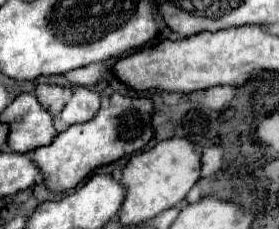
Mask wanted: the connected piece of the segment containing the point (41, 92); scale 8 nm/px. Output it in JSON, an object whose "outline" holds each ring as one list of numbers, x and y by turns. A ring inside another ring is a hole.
{"outline":[[40,84,36,88,36,98,42,106,46,106,46,110,52,114,52,116,58,116,64,108,64,88,60,86,50,86,50,84]]}

